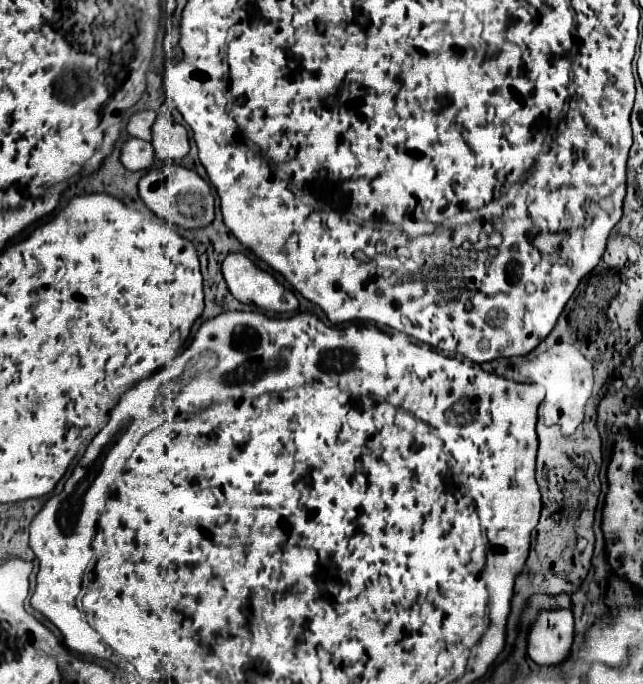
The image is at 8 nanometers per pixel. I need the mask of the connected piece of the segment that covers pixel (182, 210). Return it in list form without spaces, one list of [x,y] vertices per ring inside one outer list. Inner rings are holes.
[[[165,163],[149,169],[139,181],[139,195],[155,215],[183,229],[203,229],[215,219],[215,199],[209,183],[195,171],[175,163]]]

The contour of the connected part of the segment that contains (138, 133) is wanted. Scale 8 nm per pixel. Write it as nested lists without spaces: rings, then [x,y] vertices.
[[[139,111],[135,113],[129,123],[127,123],[127,131],[137,137],[137,139],[143,139],[143,141],[151,141],[151,135],[153,135],[153,121],[157,119],[157,113],[155,111]]]

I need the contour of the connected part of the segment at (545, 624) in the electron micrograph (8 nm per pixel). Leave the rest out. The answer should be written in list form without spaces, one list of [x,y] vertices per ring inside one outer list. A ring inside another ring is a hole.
[[[571,609],[545,611],[539,615],[537,623],[529,633],[527,653],[537,665],[561,665],[571,653],[573,637],[575,623]]]

